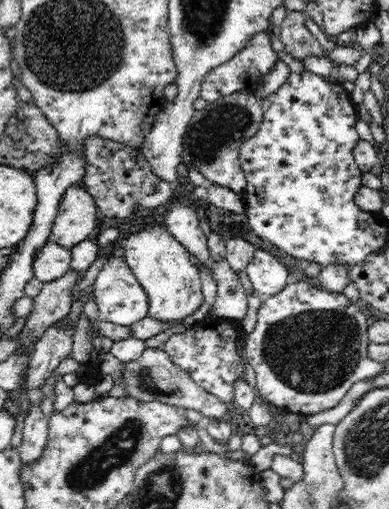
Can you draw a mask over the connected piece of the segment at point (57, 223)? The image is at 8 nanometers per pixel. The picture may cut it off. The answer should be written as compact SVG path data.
M84 186L68 187L52 223L50 240L69 249L88 239L96 226L96 211L93 196Z

